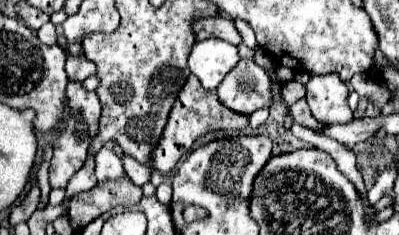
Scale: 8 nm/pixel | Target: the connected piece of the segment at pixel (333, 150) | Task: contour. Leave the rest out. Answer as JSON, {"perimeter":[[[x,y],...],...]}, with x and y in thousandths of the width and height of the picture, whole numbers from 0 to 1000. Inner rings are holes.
{"perimeter":[[[732,528],[732,570],[747,579],[752,596],[772,604],[772,613],[787,621],[787,630],[802,630],[802,638],[822,647],[822,655],[842,681],[852,732],[897,800],[907,851],[912,851],[912,860],[922,851],[922,843],[917,843],[922,800],[917,800],[917,783],[912,783],[912,766],[907,766],[907,740],[902,740],[902,723],[897,723],[897,706],[892,706],[892,655],[887,655],[872,621],[862,621],[862,613],[852,613],[852,604],[842,604],[842,596],[832,596],[832,587],[802,570],[802,562],[792,562],[792,553],[782,553],[782,545],[752,536],[752,528]]]}

